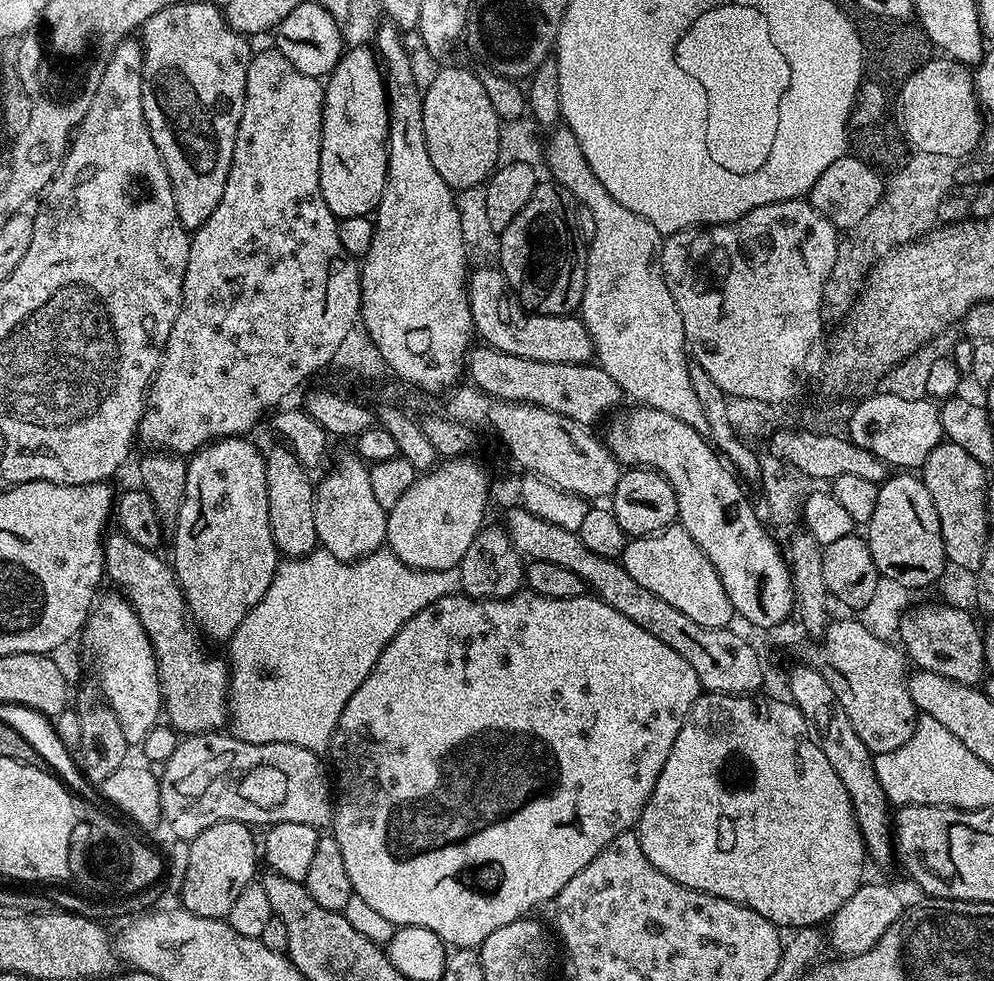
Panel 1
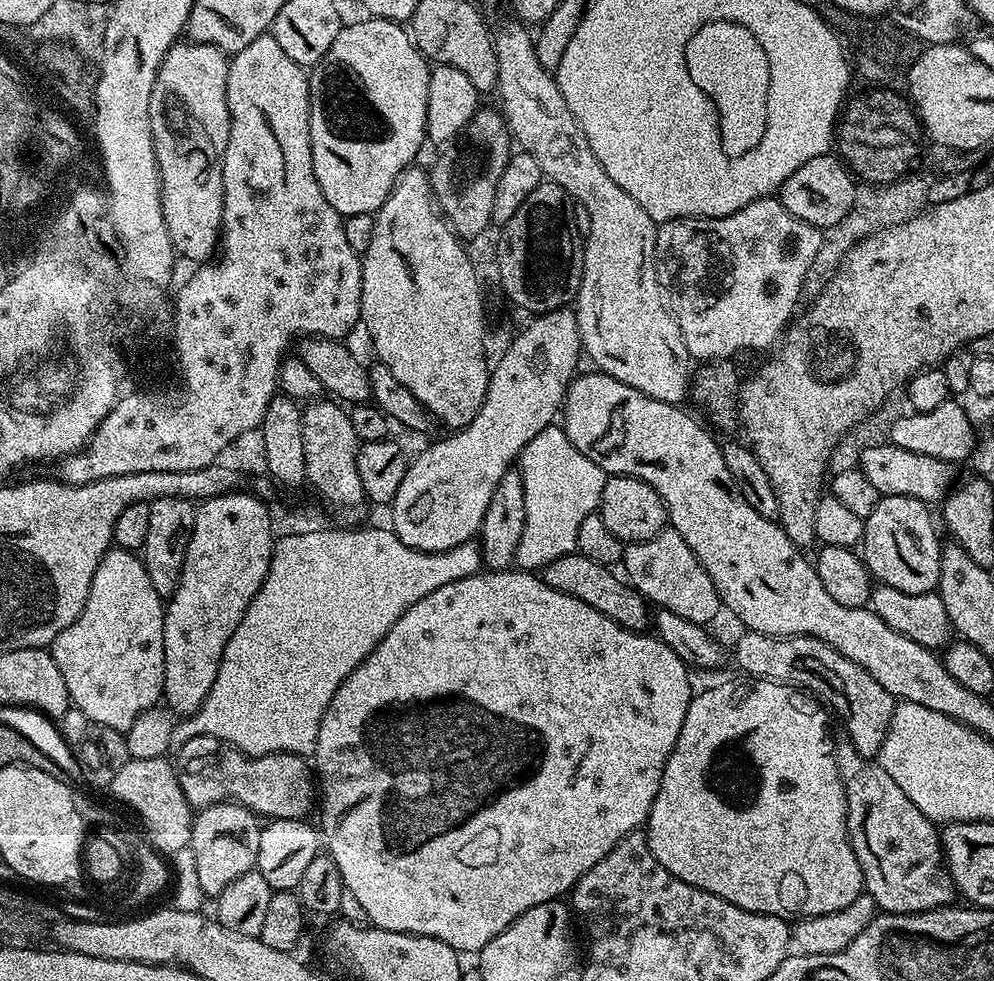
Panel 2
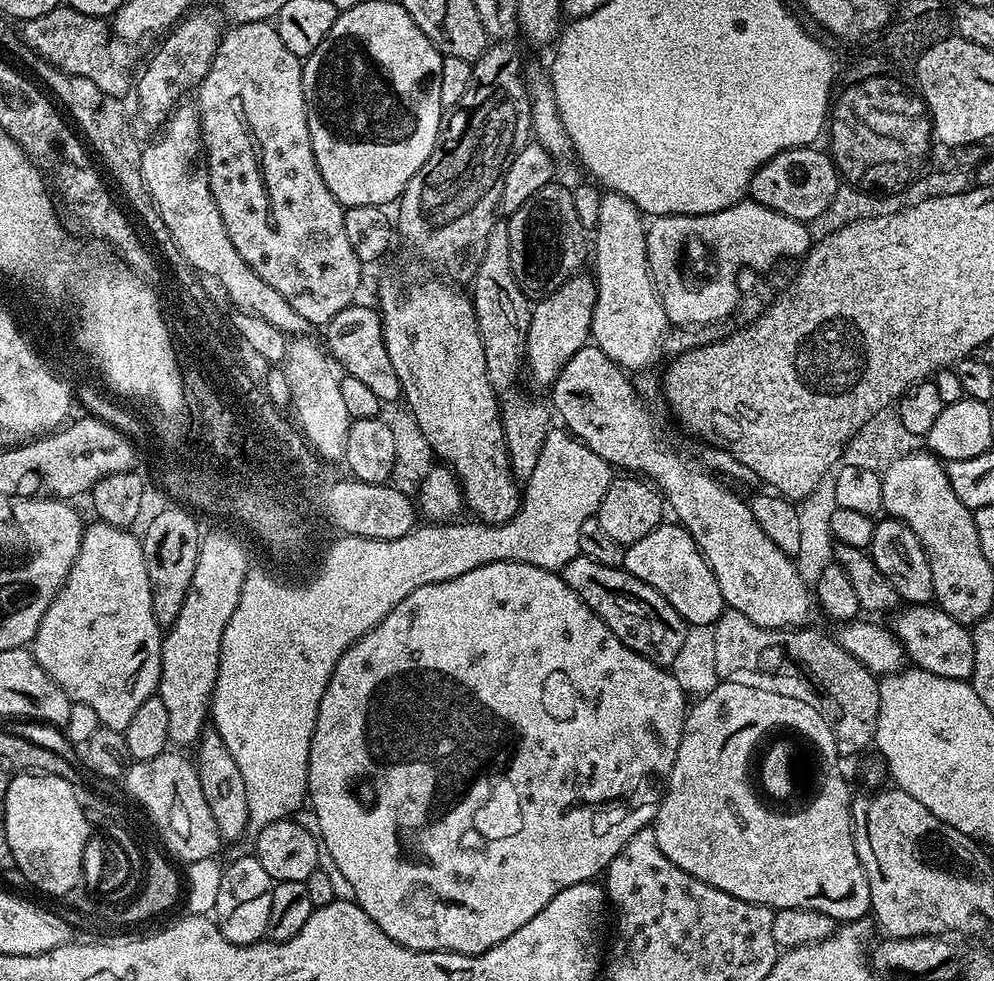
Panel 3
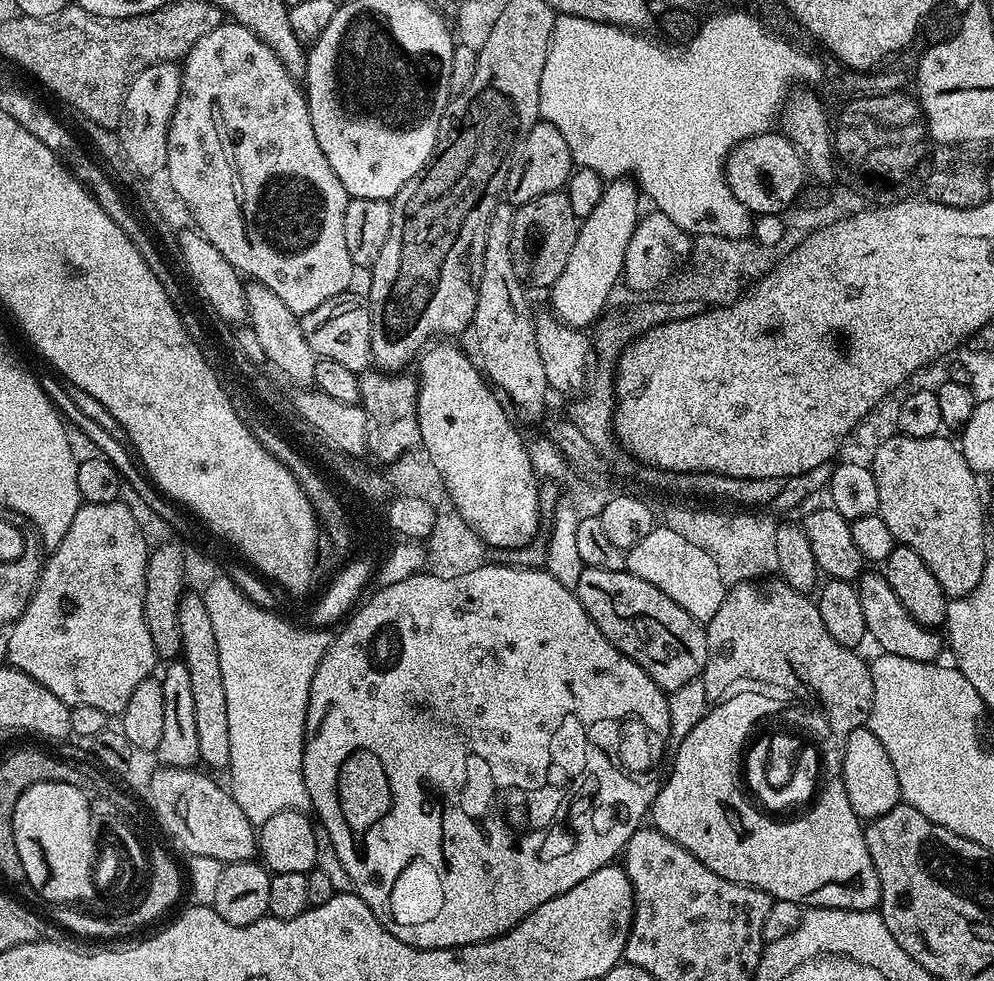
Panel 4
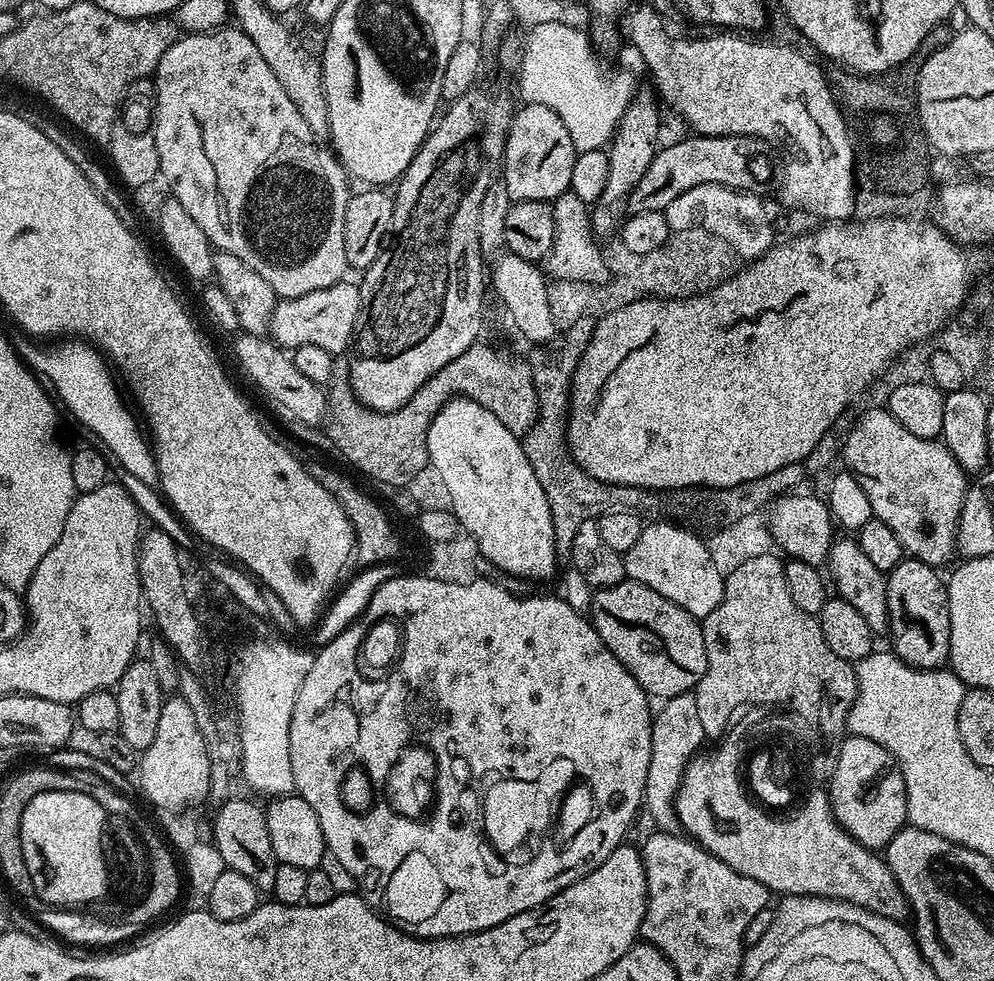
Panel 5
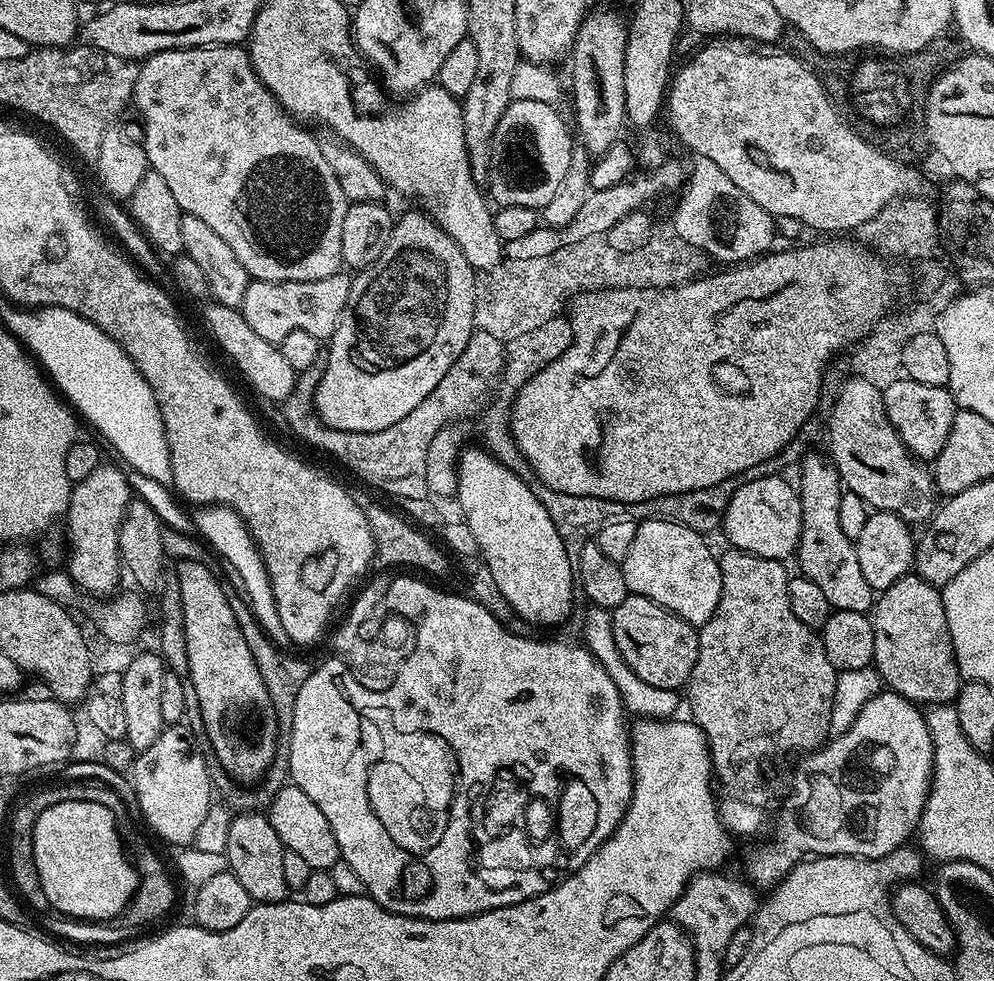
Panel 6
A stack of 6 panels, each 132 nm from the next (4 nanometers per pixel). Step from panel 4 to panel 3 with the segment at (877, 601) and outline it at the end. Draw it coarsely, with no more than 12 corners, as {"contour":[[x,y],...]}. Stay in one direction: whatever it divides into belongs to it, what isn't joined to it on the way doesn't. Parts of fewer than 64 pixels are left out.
{"contour":[[932,602],[901,607],[890,627],[915,667],[971,681],[969,625]]}

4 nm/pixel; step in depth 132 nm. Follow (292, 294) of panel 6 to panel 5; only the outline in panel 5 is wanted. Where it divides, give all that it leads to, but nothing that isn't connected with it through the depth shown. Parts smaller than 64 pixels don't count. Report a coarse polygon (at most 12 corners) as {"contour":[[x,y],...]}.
{"contour":[[356,282],[277,299],[285,350],[347,353],[360,323]]}

